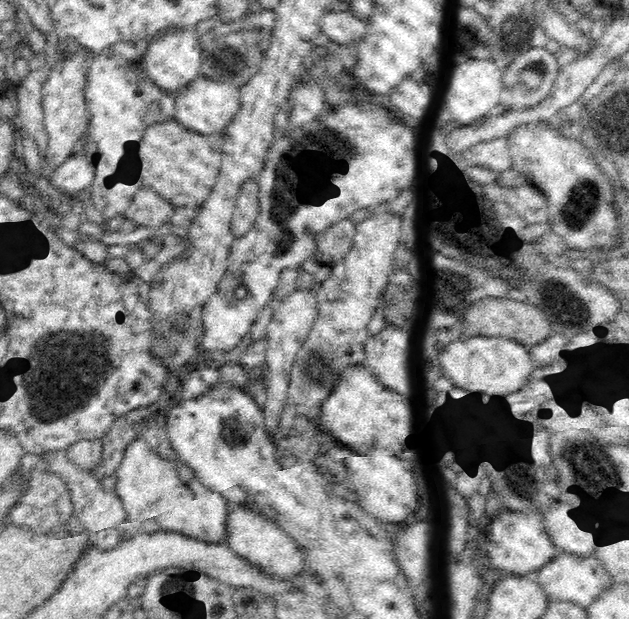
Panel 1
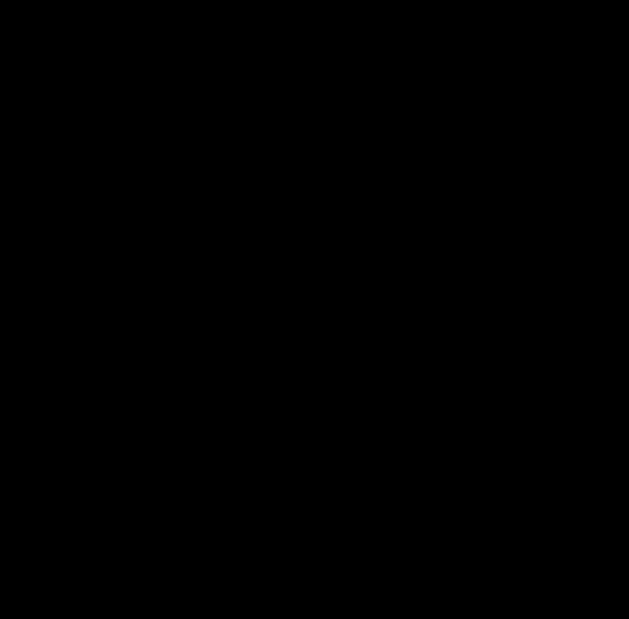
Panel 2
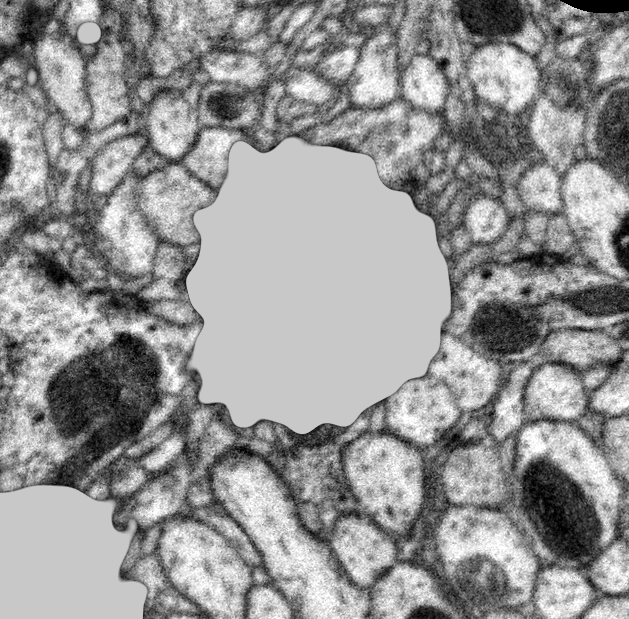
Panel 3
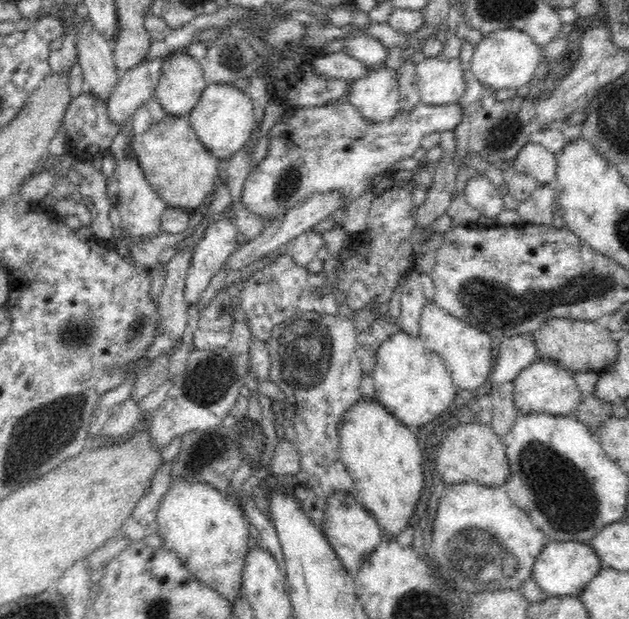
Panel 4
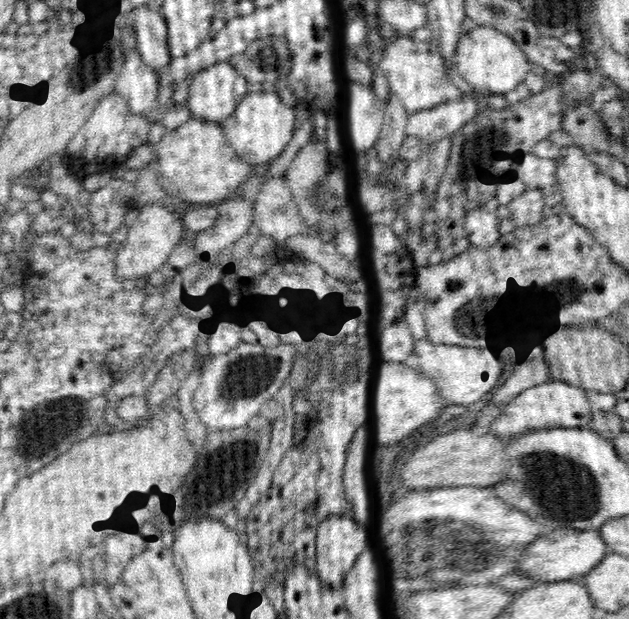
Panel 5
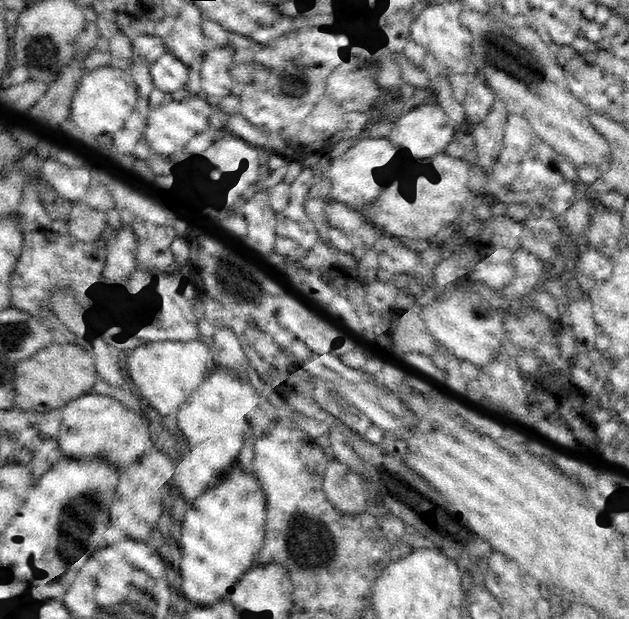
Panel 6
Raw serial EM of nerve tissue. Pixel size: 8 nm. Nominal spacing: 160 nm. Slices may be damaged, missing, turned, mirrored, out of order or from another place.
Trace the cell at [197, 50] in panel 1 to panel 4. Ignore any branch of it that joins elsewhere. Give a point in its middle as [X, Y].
[181, 82]

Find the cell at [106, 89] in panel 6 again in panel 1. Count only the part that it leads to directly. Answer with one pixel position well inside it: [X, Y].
[461, 94]

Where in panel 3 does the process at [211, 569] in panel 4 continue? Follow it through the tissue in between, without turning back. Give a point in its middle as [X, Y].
[199, 560]

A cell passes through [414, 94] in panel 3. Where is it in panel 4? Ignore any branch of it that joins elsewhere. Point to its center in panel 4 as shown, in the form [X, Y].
[441, 82]

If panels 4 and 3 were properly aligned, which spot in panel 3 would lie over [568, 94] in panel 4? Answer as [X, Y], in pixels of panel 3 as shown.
[571, 115]

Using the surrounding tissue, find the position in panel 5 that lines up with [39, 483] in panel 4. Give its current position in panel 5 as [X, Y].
[54, 467]

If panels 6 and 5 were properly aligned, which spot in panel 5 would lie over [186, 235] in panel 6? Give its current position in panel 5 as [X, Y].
[418, 256]

